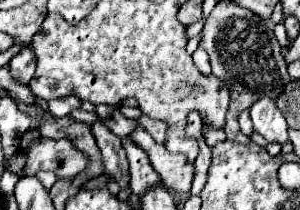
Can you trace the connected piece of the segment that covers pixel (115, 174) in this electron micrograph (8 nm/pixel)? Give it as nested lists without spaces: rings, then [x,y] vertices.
[[[102,121],[92,123],[92,133],[102,151],[106,173],[120,185],[120,189],[130,189],[130,165],[122,147],[122,139],[114,135]]]

